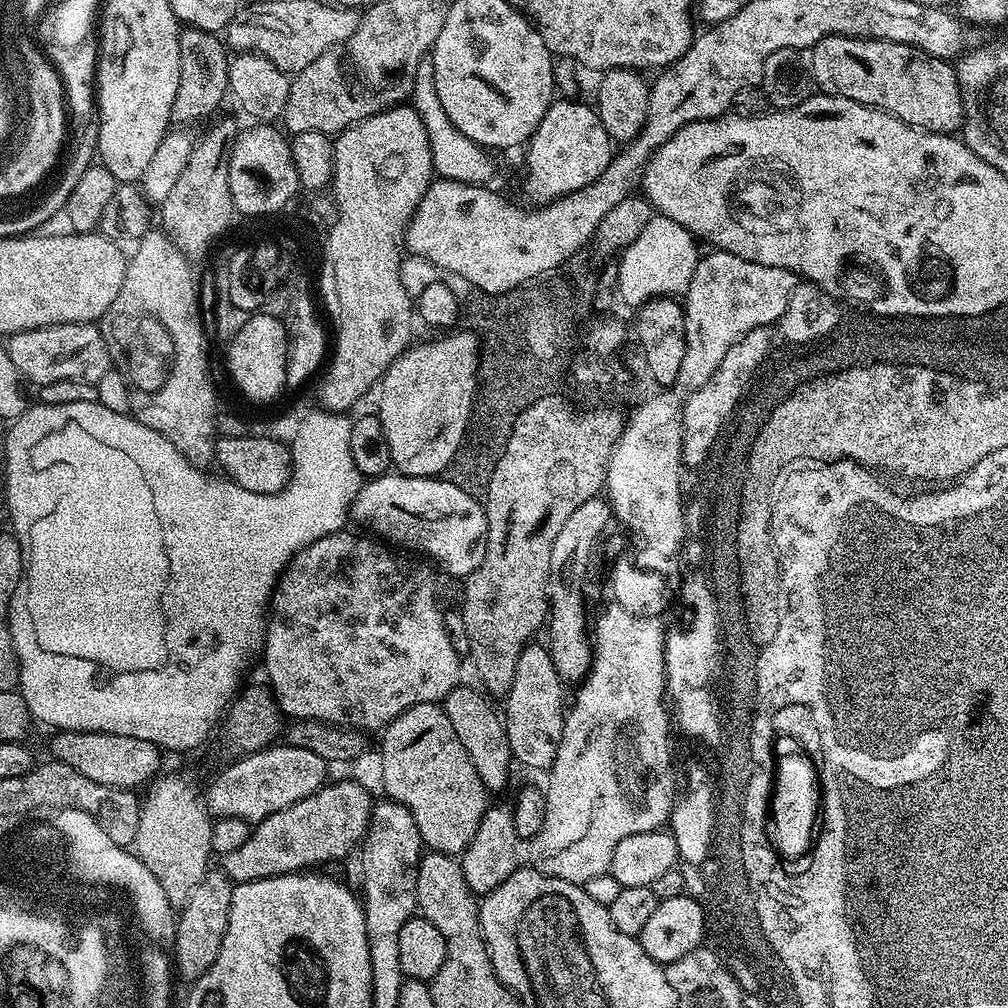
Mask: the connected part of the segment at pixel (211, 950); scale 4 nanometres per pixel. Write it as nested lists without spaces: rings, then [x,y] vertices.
[[[212,870],[200,879],[200,885],[188,896],[187,902],[179,909],[175,921],[176,952],[174,951],[174,968],[187,982],[195,982],[210,966],[214,966],[214,958],[218,958],[218,950],[222,950],[222,938],[226,934],[226,926],[230,918],[230,898],[234,885],[223,871]]]

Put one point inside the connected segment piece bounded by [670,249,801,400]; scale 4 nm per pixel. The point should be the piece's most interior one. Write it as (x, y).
(728, 296)

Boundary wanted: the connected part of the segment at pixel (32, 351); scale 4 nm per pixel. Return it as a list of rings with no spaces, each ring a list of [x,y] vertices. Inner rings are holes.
[[[90,323],[51,324],[45,328],[31,328],[25,332],[11,333],[7,337],[6,347],[21,377],[28,382],[33,380],[36,386],[63,380],[84,380],[95,384],[113,367],[112,356],[108,353],[109,341],[105,333],[100,333],[96,327],[95,323]]]

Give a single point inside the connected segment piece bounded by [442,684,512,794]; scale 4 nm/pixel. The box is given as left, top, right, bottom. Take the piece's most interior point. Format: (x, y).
(483, 734)

